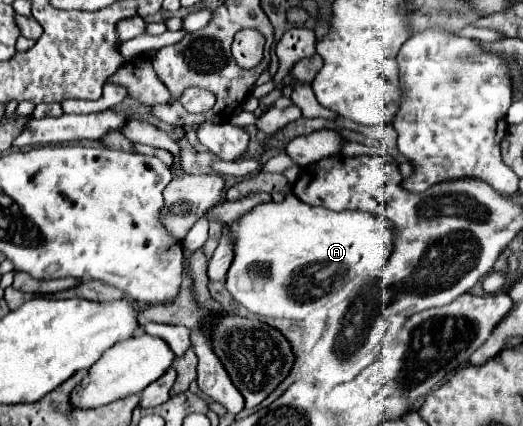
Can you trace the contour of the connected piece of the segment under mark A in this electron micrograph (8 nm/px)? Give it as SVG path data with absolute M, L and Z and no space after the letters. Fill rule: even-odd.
M288 194L278 204L258 204L250 212L232 220L228 226L228 238L234 242L234 262L230 264L230 270L226 274L226 290L238 304L248 308L256 316L302 320L312 310L324 306L330 296L352 278L358 262L360 274L370 274L374 270L380 270L392 254L392 226L384 216L358 210L330 212L326 208L302 204L294 194Z

